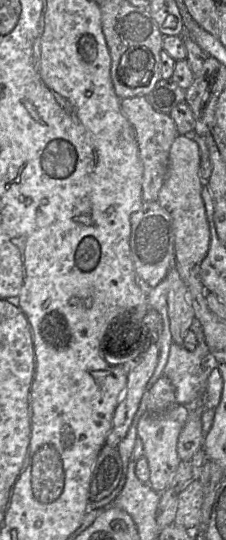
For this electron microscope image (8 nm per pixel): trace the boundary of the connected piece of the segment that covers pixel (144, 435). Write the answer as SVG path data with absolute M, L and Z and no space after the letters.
M175 405L168 413L149 414L144 413L137 426L137 434L143 443L143 455L149 466L148 485L156 492L162 493L168 488L178 464L177 440L188 416L188 410L184 405Z

